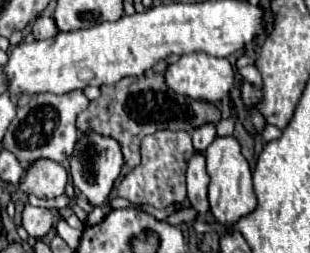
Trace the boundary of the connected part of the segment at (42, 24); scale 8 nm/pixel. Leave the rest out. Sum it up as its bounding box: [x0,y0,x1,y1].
[31,16,59,40]

